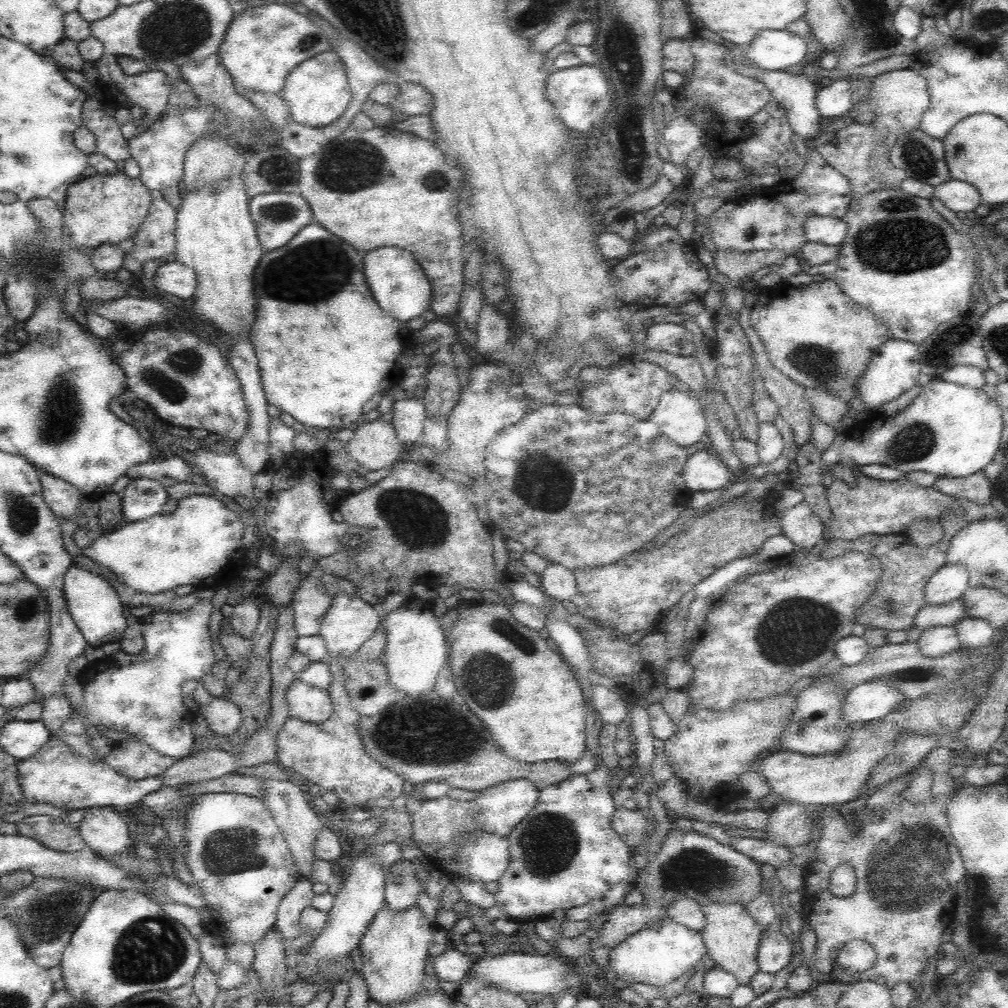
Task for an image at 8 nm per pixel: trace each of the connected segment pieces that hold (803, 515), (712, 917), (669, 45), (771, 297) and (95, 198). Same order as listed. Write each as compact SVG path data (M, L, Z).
M804 500L779 514L781 533L794 545L810 550L825 534L825 524Z
M710 902L700 904L704 911L705 924L702 927L701 936L707 948L707 954L714 959L716 966L733 974L740 985L748 984L752 976L758 971L756 956L762 936L768 928L762 928L757 920L739 902Z
M670 38L666 40L663 46L663 61L662 67L666 71L674 71L681 74L688 82L692 76L694 68L694 55L691 51L692 41L678 38Z
M783 279L775 287L760 287L759 298L751 307L751 316L751 326L756 329L774 368L804 387L826 387L848 402L858 397L858 381L870 357L881 344L890 340L890 332L880 319L868 307L856 304L844 294L834 279L814 281L799 287Z
M114 172L110 175L97 173L90 178L79 178L69 186L66 204L62 208L63 238L68 244L88 252L104 244L119 245L128 238L132 238L144 223L153 199L151 191L144 187L139 178L129 178L124 172Z

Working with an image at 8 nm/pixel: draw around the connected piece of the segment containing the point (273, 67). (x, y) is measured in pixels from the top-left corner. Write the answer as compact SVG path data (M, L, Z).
M268 4L268 6L258 6L258 8L246 8L242 14L235 14L229 24L224 40L218 50L220 62L234 80L234 86L242 87L250 91L260 91L266 93L280 93L287 79L288 73L296 68L304 60L312 58L319 52L326 52L333 46L326 37L326 33L306 15L296 12L294 8L286 4Z

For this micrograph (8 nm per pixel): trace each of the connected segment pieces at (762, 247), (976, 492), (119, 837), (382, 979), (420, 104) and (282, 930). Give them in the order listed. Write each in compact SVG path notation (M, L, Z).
M817 149L811 150L797 178L779 180L772 187L754 189L751 193L726 200L721 208L706 218L708 242L732 253L780 250L790 256L808 242L805 228L812 216L842 219L853 200L849 181L831 167Z
M984 471L962 478L942 476L934 482L933 487L954 499L965 498L979 505L990 503L992 498L992 485Z
M116 808L86 809L78 829L88 850L104 857L133 847L132 826L126 813Z
M384 904L376 912L359 945L363 960L361 973L371 1000L384 1007L416 998L416 992L423 988L426 959L429 958L428 951L436 930L438 927L435 922L426 918L418 905L406 910L392 910Z
M398 82L400 94L396 104L392 104L395 112L402 112L408 116L428 115L432 110L432 93L420 84Z
M299 876L294 886L283 896L277 910L274 928L286 941L293 940L303 930L300 927L301 912L312 904L318 887L307 877Z

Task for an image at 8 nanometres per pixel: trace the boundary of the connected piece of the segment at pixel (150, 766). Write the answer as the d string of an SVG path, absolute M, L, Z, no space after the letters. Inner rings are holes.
M135 738L115 743L104 760L116 772L134 780L161 776L177 761L172 757L160 755L152 747Z

